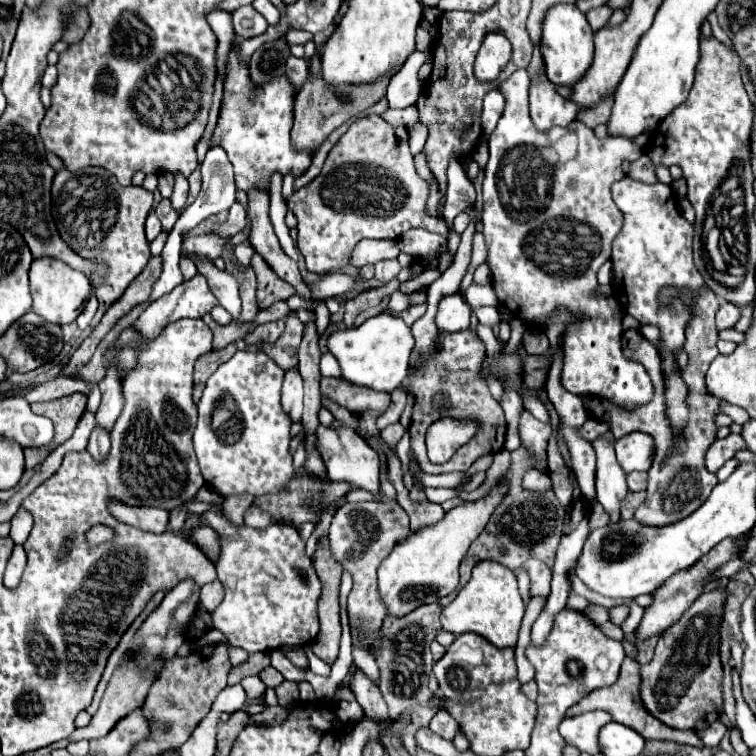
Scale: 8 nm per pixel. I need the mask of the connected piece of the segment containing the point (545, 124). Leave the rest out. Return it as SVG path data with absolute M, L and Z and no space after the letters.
M546 77L540 83L530 85L530 117L538 131L548 131L552 127L568 127L576 119L578 107L560 97L554 91L554 83Z

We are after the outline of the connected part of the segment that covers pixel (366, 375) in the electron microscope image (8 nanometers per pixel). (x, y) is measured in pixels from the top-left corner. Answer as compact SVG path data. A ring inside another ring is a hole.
M380 313L364 321L356 329L352 327L332 333L328 339L328 349L338 359L344 379L376 391L392 393L408 375L410 353L414 349L414 335L398 315Z

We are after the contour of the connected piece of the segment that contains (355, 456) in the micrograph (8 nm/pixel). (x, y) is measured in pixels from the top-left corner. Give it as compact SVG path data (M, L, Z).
M336 421L330 427L318 425L316 429L316 451L320 453L328 479L346 481L354 489L366 489L370 493L380 493L380 461L376 451L346 423Z

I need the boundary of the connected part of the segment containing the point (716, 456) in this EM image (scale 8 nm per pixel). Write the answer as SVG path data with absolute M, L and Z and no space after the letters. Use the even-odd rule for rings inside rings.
M730 433L726 439L718 439L706 453L706 469L716 473L728 459L732 459L736 455L736 451L740 449L748 449L744 439L740 435Z

